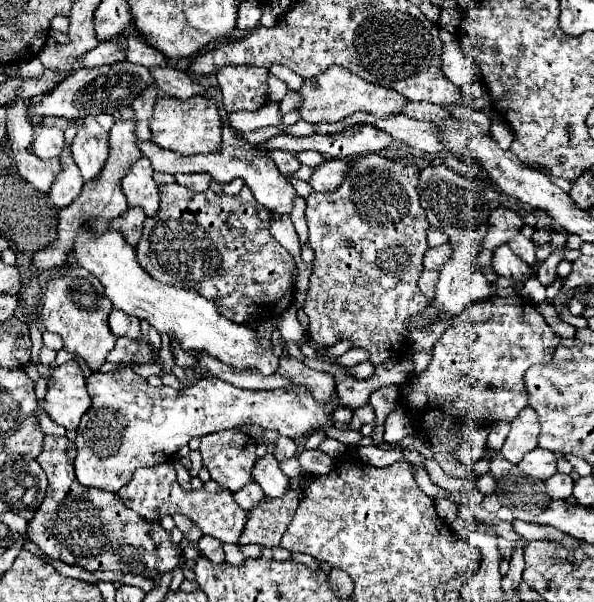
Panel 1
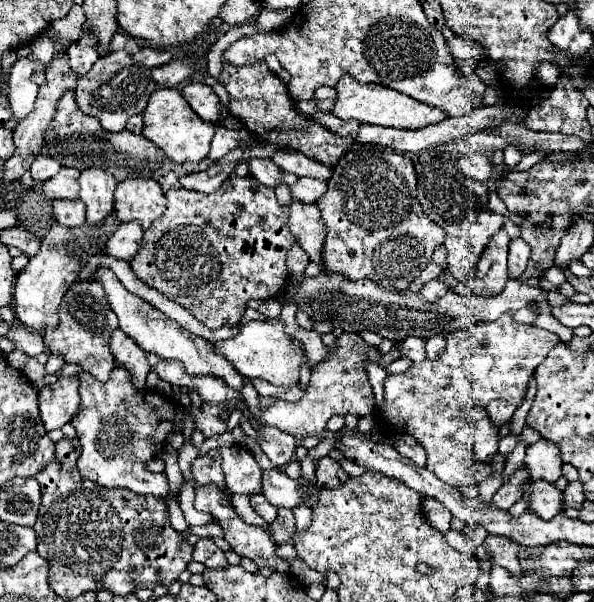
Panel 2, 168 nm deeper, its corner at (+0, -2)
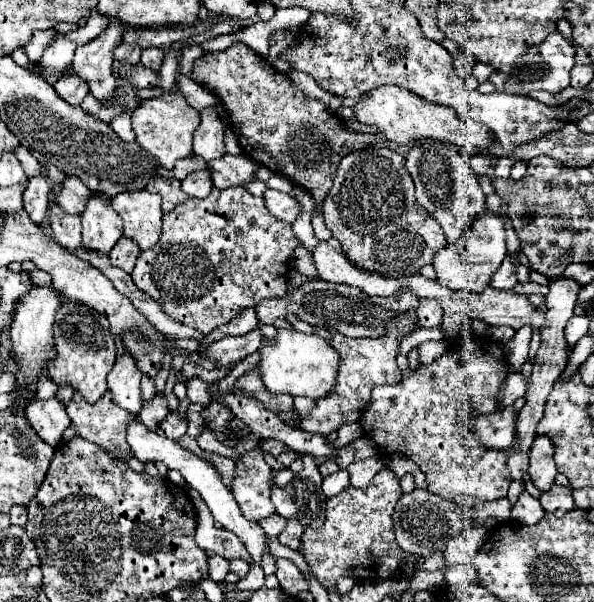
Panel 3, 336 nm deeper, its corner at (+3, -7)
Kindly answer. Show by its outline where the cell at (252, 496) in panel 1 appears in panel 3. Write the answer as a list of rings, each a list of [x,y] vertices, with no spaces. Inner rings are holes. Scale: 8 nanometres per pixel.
[[[274,513],[274,515],[264,517],[262,521],[258,521],[258,525],[264,529],[266,535],[270,535],[270,537],[278,537],[278,533],[280,533],[280,531],[284,529],[284,525],[286,525],[286,519],[280,517],[278,513]]]

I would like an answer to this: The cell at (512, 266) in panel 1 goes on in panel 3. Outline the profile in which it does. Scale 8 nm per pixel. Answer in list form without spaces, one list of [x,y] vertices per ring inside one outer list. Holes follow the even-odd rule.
[[[486,211],[482,213],[482,217],[472,221],[470,229],[466,229],[458,245],[448,245],[434,255],[436,279],[438,283],[444,283],[450,289],[482,293],[490,285],[490,277],[498,271],[498,265],[504,261],[504,257],[506,257],[504,225],[492,211]]]

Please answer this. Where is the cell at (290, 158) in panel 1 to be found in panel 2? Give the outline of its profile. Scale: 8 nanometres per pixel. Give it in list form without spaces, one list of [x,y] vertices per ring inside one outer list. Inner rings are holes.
[[[251,158],[249,160],[249,174],[255,176],[261,184],[273,188],[275,184],[281,184],[283,172],[269,158]]]

